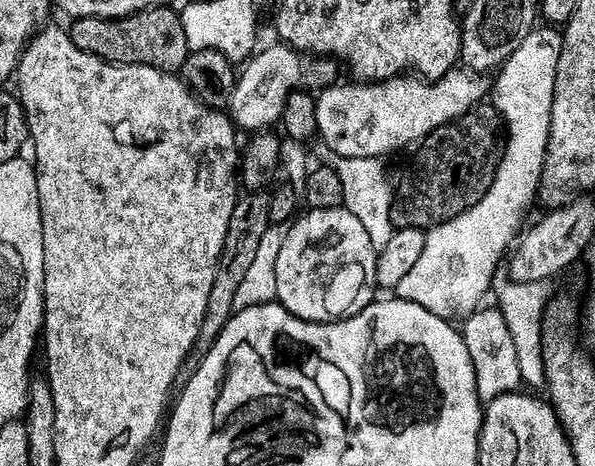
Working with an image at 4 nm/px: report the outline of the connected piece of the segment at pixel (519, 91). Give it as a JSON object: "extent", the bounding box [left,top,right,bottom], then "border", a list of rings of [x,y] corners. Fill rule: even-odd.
{"extent":[393,25,563,321],"border":[[[536,25],[529,33],[525,33],[521,45],[517,45],[517,49],[513,49],[513,53],[503,66],[498,68],[494,76],[495,83],[493,79],[493,86],[489,91],[489,102],[492,107],[498,109],[499,116],[503,119],[505,142],[503,156],[493,177],[493,185],[489,185],[485,197],[481,197],[477,205],[457,213],[457,217],[439,223],[427,231],[425,249],[421,249],[421,257],[417,257],[413,269],[409,269],[409,273],[405,273],[405,277],[401,277],[401,281],[393,288],[398,298],[413,301],[429,309],[429,313],[437,313],[448,321],[462,320],[480,309],[484,302],[482,299],[486,297],[487,290],[495,279],[495,270],[498,269],[499,262],[502,259],[504,262],[513,240],[520,234],[519,226],[527,215],[527,206],[534,201],[535,194],[541,191],[543,162],[547,156],[549,139],[549,121],[553,109],[553,81],[557,77],[557,57],[561,53],[562,44],[563,33],[558,26]]]}

